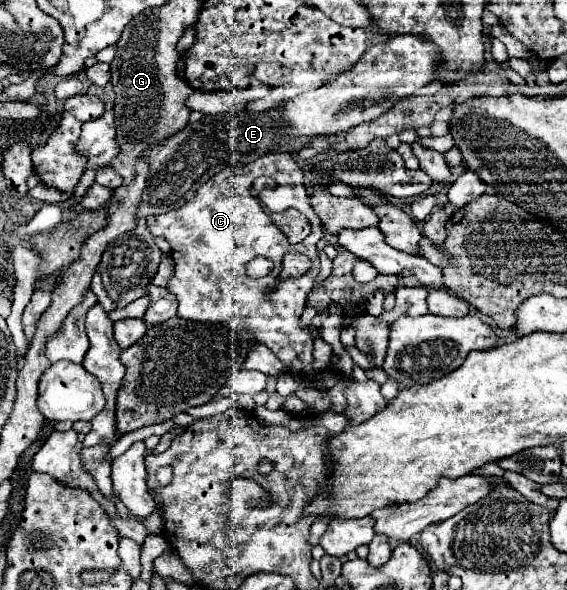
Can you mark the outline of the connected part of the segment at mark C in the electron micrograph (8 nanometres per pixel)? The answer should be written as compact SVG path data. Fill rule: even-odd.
M276 151L268 157L256 159L246 167L234 165L222 169L222 173L200 185L196 197L184 207L164 215L148 217L146 225L154 237L164 237L172 247L174 273L166 289L176 297L180 317L192 321L223 323L227 327L232 325L234 329L241 328L242 324L252 331L254 337L258 337L260 343L272 349L272 353L286 365L290 373L316 379L316 373L312 373L312 337L308 329L298 327L298 319L306 307L306 295L314 287L314 275L320 271L316 243L324 237L322 225L310 209L308 199L300 201L300 213L304 213L312 231L300 245L288 247L284 233L272 223L262 205L250 195L252 181L260 175L274 177L276 185L280 187L304 185L304 173L296 165L294 157L288 151ZM288 249L308 255L312 259L312 271L306 273L308 277L282 281L274 293L266 295L264 287L276 279L278 269L274 269L268 277L252 279L246 275L246 263L254 257L282 259Z

